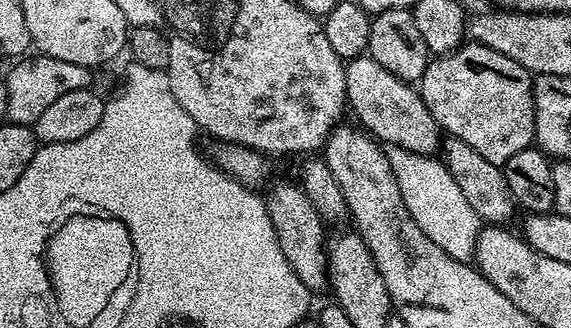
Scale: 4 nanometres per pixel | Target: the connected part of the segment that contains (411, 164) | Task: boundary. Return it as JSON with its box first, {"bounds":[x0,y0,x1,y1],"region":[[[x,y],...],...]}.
{"bounds":[386,146,458,259],"region":[[[389,146],[386,154],[390,161],[390,169],[394,169],[394,177],[398,181],[398,189],[402,193],[402,201],[406,201],[406,209],[410,209],[410,217],[452,259],[456,259],[456,190],[458,184],[450,175],[447,165],[435,154],[423,155],[411,152],[410,149]]]}

